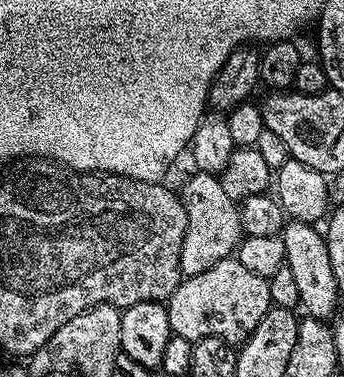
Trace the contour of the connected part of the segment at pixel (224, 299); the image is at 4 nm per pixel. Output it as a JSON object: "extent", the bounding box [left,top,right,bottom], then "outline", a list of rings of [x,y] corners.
{"extent":[169,257,273,345],"outline":[[[230,257],[203,269],[203,273],[185,277],[178,288],[169,291],[169,324],[173,335],[192,341],[203,337],[223,337],[223,341],[240,345],[263,321],[263,317],[273,306],[268,279],[251,273],[235,257]]]}

